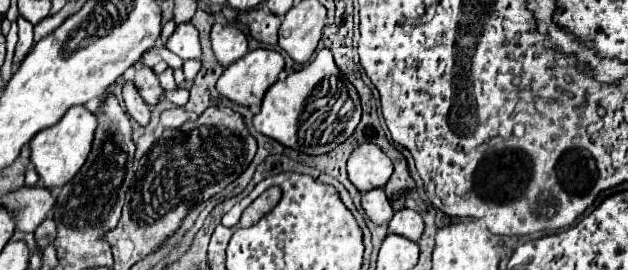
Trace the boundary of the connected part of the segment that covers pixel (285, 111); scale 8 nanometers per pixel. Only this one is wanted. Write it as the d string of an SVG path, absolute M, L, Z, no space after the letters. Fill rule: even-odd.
M322 49L304 69L276 81L264 95L262 109L254 115L254 129L278 143L306 155L322 155L338 147L360 123L360 99L354 85L336 67L328 49Z

